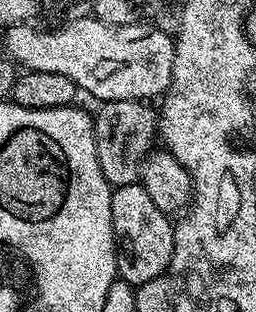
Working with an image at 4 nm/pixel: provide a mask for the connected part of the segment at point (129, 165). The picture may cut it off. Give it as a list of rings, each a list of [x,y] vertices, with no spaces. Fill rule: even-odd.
[[[116,100],[101,103],[93,115],[94,139],[96,140],[96,160],[100,160],[100,172],[110,187],[123,186],[138,182],[142,173],[142,164],[151,150],[155,149],[158,132],[158,115],[155,107],[145,101]]]

